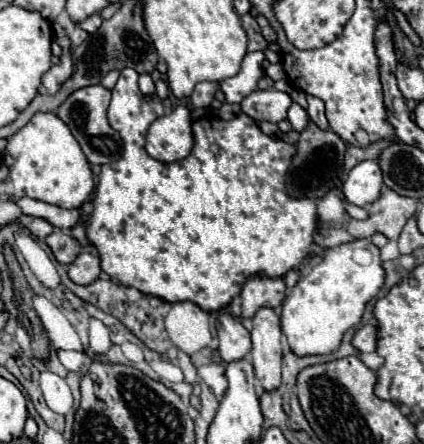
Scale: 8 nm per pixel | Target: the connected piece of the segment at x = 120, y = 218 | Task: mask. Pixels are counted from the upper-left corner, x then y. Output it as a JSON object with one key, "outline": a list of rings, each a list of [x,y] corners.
{"outline":[[[122,69],[116,87],[112,89],[112,101],[108,107],[108,121],[110,125],[118,131],[121,136],[124,148],[124,157],[108,163],[102,167],[100,175],[98,175],[98,187],[96,187],[96,197],[92,201],[94,211],[88,217],[88,227],[86,227],[86,235],[90,239],[90,243],[98,249],[100,255],[100,263],[102,263],[102,271],[110,275],[110,279],[118,281],[124,287],[136,287],[138,291],[146,293],[146,295],[156,295],[168,303],[178,303],[178,301],[192,301],[198,307],[202,307],[204,311],[218,311],[222,307],[226,307],[236,293],[240,293],[244,281],[248,279],[248,275],[260,275],[260,271],[264,271],[264,275],[286,275],[286,271],[294,269],[300,265],[302,259],[310,257],[310,245],[314,243],[314,231],[316,231],[316,203],[308,203],[308,199],[292,199],[286,189],[284,189],[284,175],[288,171],[288,163],[292,159],[292,155],[296,153],[296,147],[290,143],[284,143],[278,137],[268,137],[260,131],[260,127],[254,123],[252,117],[248,115],[238,115],[230,121],[222,121],[220,117],[208,115],[208,117],[200,117],[192,124],[192,133],[194,137],[194,149],[192,153],[176,163],[162,163],[152,159],[146,149],[144,149],[144,141],[146,141],[146,133],[150,123],[162,115],[162,99],[158,95],[152,95],[150,101],[144,99],[144,95],[138,89],[138,73],[134,69]]]}

